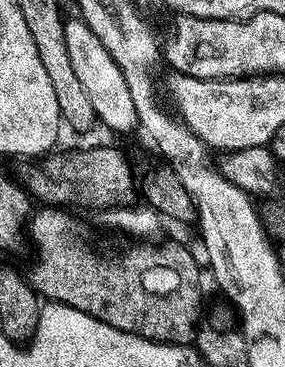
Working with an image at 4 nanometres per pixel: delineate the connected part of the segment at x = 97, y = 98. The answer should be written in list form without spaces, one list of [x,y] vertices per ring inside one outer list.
[[[82,19],[65,20],[66,45],[70,47],[70,59],[74,62],[74,71],[78,71],[78,79],[82,87],[86,87],[86,95],[90,95],[90,103],[94,103],[96,120],[101,126],[113,129],[116,133],[135,134],[139,130],[138,110],[134,105],[133,96],[130,95],[129,84],[123,75],[122,67],[102,47],[102,39],[90,31],[90,27]]]

